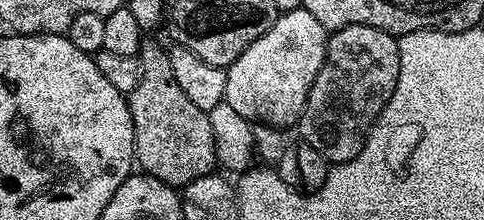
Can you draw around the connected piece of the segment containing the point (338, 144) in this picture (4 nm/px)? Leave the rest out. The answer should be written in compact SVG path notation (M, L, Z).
M363 24L331 31L326 42L326 60L322 63L320 74L316 74L316 82L312 82L312 90L308 90L302 116L296 125L296 131L302 135L299 136L301 143L312 146L312 150L316 150L331 165L356 158L366 145L366 135L375 127L378 115L385 112L388 98L392 98L392 90L396 90L396 78L400 78L400 50L392 34Z

